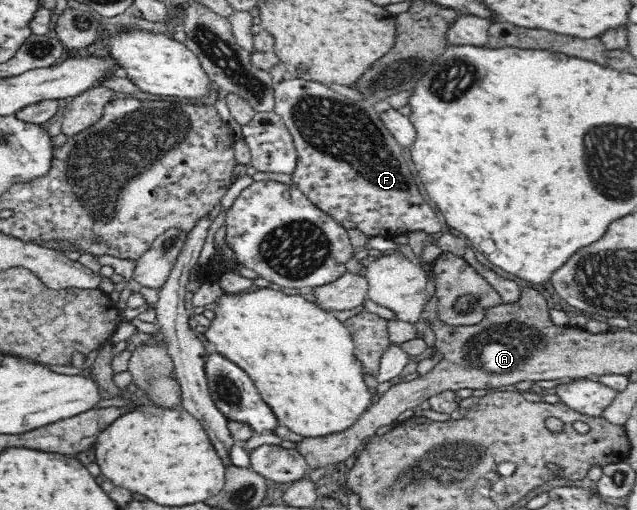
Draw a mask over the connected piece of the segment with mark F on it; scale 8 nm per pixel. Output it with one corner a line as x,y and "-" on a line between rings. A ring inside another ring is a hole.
293,78
274,85
274,111
283,119
297,151
291,184
343,229
357,228
367,237
384,236
387,240
415,230
428,234
443,231
435,210
419,193
403,157
403,147
373,110
373,104
343,96
320,82

